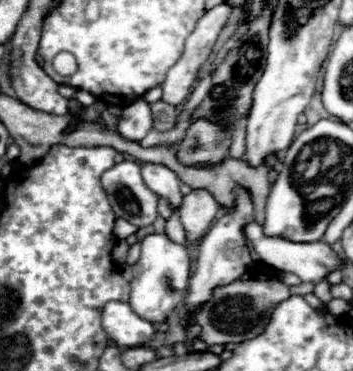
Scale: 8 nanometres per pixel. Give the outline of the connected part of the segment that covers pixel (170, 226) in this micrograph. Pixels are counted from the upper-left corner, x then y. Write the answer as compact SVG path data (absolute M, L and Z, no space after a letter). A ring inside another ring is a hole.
M173 212L171 218L165 222L165 234L175 240L177 244L185 244L185 230L179 222L179 212Z

